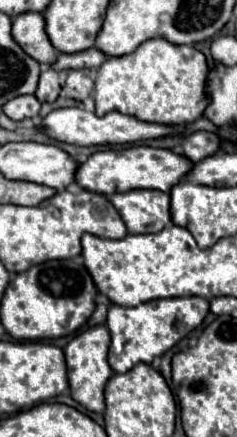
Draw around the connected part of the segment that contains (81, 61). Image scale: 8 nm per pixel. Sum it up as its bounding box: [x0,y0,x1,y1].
[52,48,110,70]

